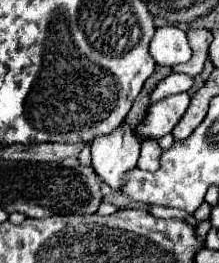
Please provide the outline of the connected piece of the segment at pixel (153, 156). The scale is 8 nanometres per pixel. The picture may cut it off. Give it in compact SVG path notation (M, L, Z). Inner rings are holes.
M154 139L142 141L142 153L138 159L138 169L144 169L144 171L160 169L160 155L162 155L162 149L160 149L158 141L154 141Z

